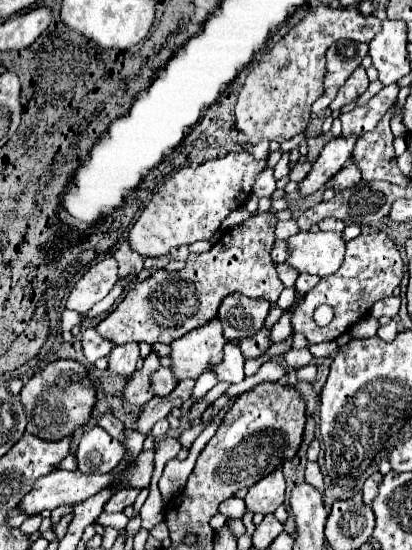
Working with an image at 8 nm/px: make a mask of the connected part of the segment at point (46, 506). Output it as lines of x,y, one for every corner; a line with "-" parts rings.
54,470
34,482
32,490
20,500
18,510
26,516
32,516
40,514
42,510
54,510
64,502
70,502
71,505
82,503
102,488
111,488
116,477
112,474
89,475

